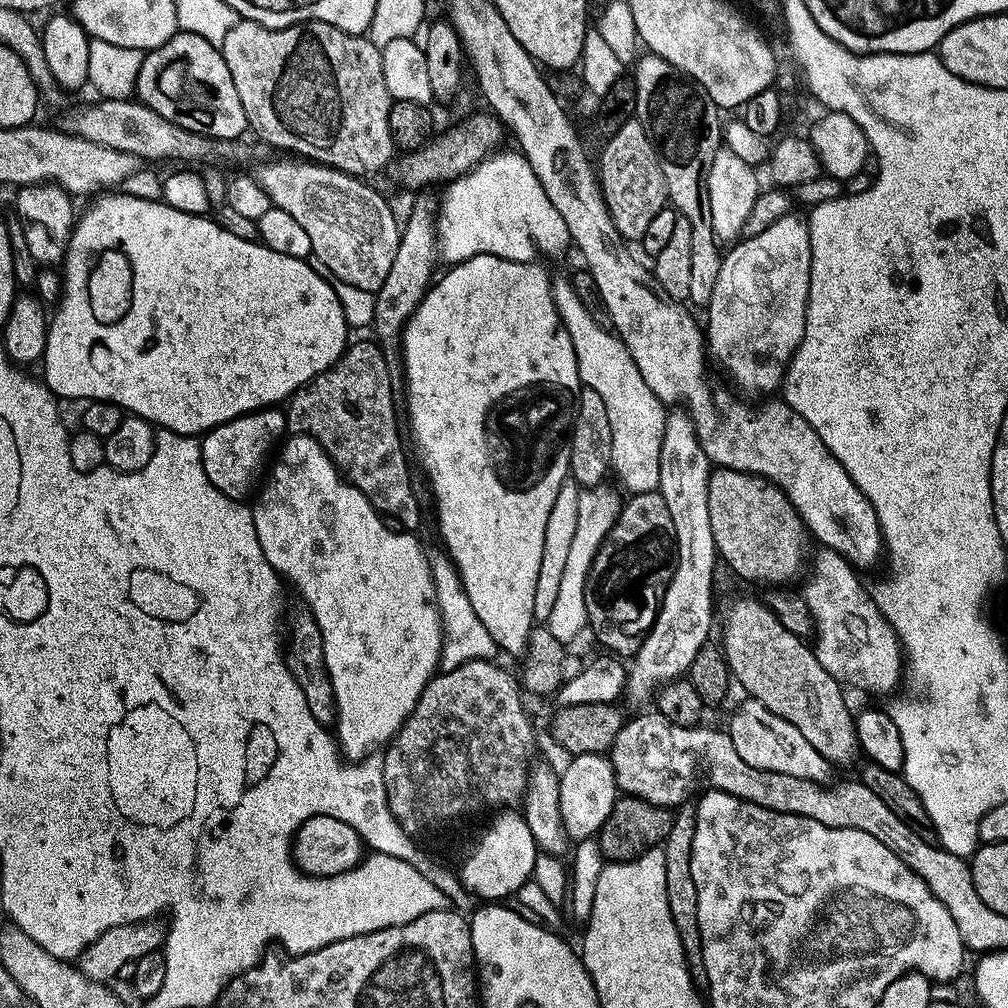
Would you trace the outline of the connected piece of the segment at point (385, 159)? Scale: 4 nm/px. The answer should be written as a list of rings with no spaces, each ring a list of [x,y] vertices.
[[[237,19],[222,45],[230,78],[238,90],[242,110],[246,110],[249,129],[257,132],[276,148],[289,148],[289,153],[309,161],[337,168],[352,176],[372,178],[397,155],[390,134],[390,106],[393,99],[382,78],[382,54],[367,35],[338,30],[326,22],[307,20],[285,28],[267,28],[253,20]]]

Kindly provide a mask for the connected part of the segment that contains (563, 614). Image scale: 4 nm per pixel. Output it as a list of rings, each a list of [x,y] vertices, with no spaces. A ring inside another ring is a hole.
[[[608,482],[596,484],[592,488],[581,489],[579,494],[577,529],[574,530],[573,544],[569,547],[569,557],[562,572],[557,601],[554,602],[551,616],[547,621],[554,638],[566,646],[571,645],[571,642],[587,629],[586,578],[589,576],[590,566],[601,548],[601,542],[604,541],[610,529],[613,528],[624,501],[619,489],[615,485],[610,486],[610,484]]]

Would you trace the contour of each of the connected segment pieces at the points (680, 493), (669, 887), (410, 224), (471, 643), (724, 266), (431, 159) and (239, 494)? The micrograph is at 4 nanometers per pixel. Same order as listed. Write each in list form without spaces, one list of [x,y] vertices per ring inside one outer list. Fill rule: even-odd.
[[[687,411],[668,412],[659,454],[659,486],[673,519],[676,566],[671,575],[659,614],[627,671],[625,693],[636,702],[648,701],[659,687],[683,677],[698,650],[710,639],[714,624],[714,570],[718,565],[716,543],[710,529],[709,474],[712,463],[696,436]]]
[[[685,802],[675,809],[670,834],[664,839],[662,851],[666,858],[666,902],[670,906],[670,918],[678,930],[684,957],[692,981],[697,989],[707,989],[706,966],[702,962],[702,934],[698,930],[698,886],[694,886],[694,874],[690,874],[691,847],[694,846],[694,832],[697,805]]]
[[[420,194],[408,221],[403,221],[400,234],[400,245],[398,254],[394,254],[394,266],[390,266],[390,274],[386,274],[386,282],[382,282],[380,289],[374,293],[376,305],[372,308],[372,324],[376,327],[375,339],[383,345],[384,357],[388,367],[396,370],[401,367],[402,356],[397,345],[401,343],[404,328],[408,320],[418,310],[424,295],[428,293],[433,283],[432,271],[438,265],[438,249],[436,247],[436,217],[438,215],[438,204],[434,199]]]
[[[439,545],[425,547],[427,564],[430,566],[432,581],[435,584],[436,607],[440,611],[441,624],[444,627],[444,642],[441,652],[441,669],[448,671],[456,669],[472,660],[492,660],[499,655],[499,648],[492,637],[482,625],[466,592],[461,584],[460,575],[457,573],[456,565],[449,559],[447,551]]]
[[[789,214],[778,218],[762,234],[750,236],[733,243],[731,247],[723,253],[718,270],[718,282],[714,282],[714,294],[710,302],[706,305],[708,312],[708,324],[706,323],[706,352],[709,357],[712,356],[718,363],[724,367],[724,372],[741,388],[744,392],[753,392],[754,395],[763,397],[765,394],[772,392],[781,387],[784,383],[784,372],[788,369],[788,363],[791,362],[796,347],[802,342],[804,337],[804,319],[806,318],[806,306],[808,305],[808,291],[810,290],[810,234],[808,233],[808,221],[803,215]]]
[[[490,112],[486,114],[476,114],[464,121],[462,124],[446,131],[444,134],[435,135],[432,140],[426,143],[418,151],[405,153],[400,159],[401,162],[398,166],[398,176],[402,180],[403,184],[408,188],[420,188],[416,190],[422,190],[424,186],[430,184],[449,184],[453,180],[458,180],[460,177],[468,175],[473,169],[490,156],[500,145],[502,140],[502,134],[504,135],[503,124],[497,117]]]
[[[273,406],[239,416],[203,433],[200,440],[200,453],[202,454],[202,466],[206,470],[206,478],[210,478],[210,482],[214,482],[218,490],[222,490],[222,494],[226,494],[232,500],[243,501],[244,495],[252,487],[253,489],[257,487],[265,471],[264,459],[267,458],[268,451],[272,447],[272,451],[277,447],[278,441],[285,435],[285,432],[285,413],[279,407]],[[256,479],[258,479],[257,484]]]

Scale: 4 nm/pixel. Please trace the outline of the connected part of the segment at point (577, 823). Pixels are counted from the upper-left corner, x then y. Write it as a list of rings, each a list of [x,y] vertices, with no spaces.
[[[578,754],[567,761],[569,764],[560,772],[560,793],[558,802],[562,810],[562,826],[566,830],[569,841],[577,842],[595,837],[600,828],[610,818],[610,810],[616,805],[618,789],[611,759],[604,754]]]

